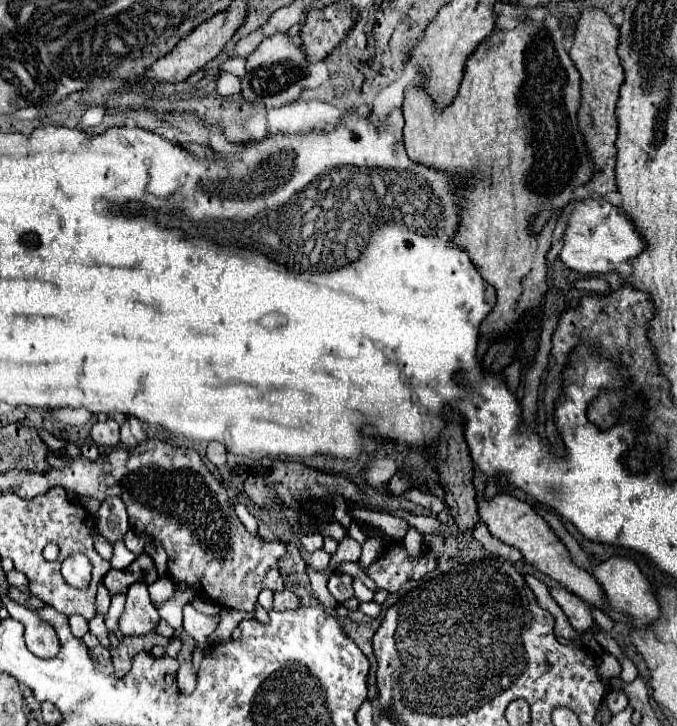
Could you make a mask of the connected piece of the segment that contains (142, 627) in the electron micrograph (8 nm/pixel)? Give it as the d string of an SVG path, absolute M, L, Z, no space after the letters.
M134 582L128 592L126 592L126 608L122 612L122 626L120 626L120 634L148 634L152 632L158 622L158 610L152 604L146 584L144 582Z

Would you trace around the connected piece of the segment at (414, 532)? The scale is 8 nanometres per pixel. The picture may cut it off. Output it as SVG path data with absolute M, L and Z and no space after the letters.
M411 527L403 539L403 545L407 552L416 560L422 556L423 535L414 527Z

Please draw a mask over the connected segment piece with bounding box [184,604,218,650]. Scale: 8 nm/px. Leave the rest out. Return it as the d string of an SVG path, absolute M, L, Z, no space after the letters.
M190 604L184 608L184 630L198 642L196 648L204 650L208 646L208 636L216 630L216 626L218 626L218 616L200 614Z

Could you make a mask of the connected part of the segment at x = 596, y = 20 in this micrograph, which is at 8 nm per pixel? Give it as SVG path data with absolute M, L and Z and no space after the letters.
M590 8L590 10L582 10L582 16L576 26L574 46L570 50L570 58L582 76L578 124L586 138L586 148L590 150L590 158L594 164L594 174L590 182L586 184L586 188L598 196L606 196L608 192L616 190L616 178L614 178L616 146L614 144L618 136L618 122L616 122L614 110L616 110L618 90L624 82L624 70L616 52L618 38L620 38L618 28L612 26L610 18L600 8Z

